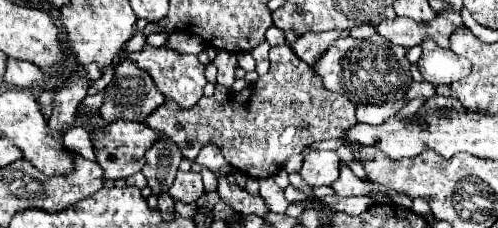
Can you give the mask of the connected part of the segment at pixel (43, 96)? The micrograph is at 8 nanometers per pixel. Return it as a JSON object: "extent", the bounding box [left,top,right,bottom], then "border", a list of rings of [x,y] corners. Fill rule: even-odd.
{"extent":[37,90,53,118],"border":[[[43,90],[43,92],[37,96],[37,100],[39,100],[39,110],[43,112],[45,118],[51,116],[51,98],[53,98],[51,90]]]}

